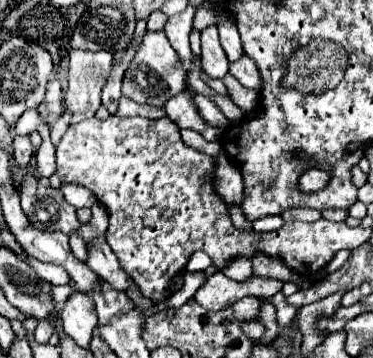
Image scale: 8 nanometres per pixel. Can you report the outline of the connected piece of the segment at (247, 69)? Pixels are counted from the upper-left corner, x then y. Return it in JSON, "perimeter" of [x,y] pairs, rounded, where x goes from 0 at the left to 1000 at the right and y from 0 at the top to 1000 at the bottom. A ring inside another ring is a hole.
{"perimeter":[[[649,154],[638,170],[617,176],[611,204],[627,209],[649,237],[665,237],[665,249],[697,249],[697,204],[670,159]]]}

